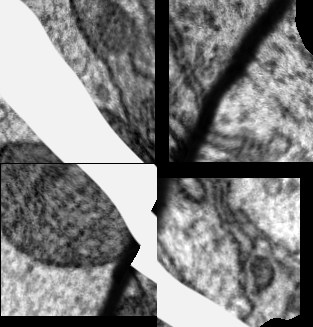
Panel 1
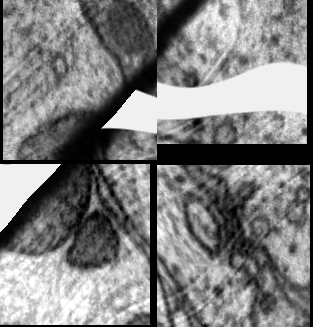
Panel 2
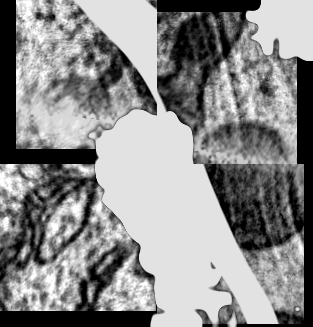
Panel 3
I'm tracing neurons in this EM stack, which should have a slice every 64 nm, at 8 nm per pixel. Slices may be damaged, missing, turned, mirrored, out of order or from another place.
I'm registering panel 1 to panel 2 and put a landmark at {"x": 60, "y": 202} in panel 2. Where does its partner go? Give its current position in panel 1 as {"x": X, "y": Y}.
{"x": 100, "y": 236}

